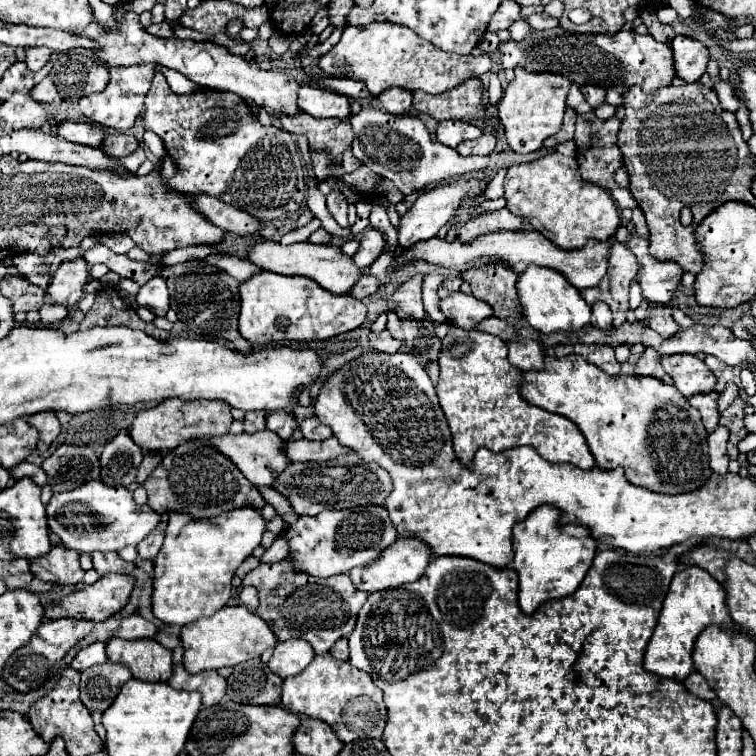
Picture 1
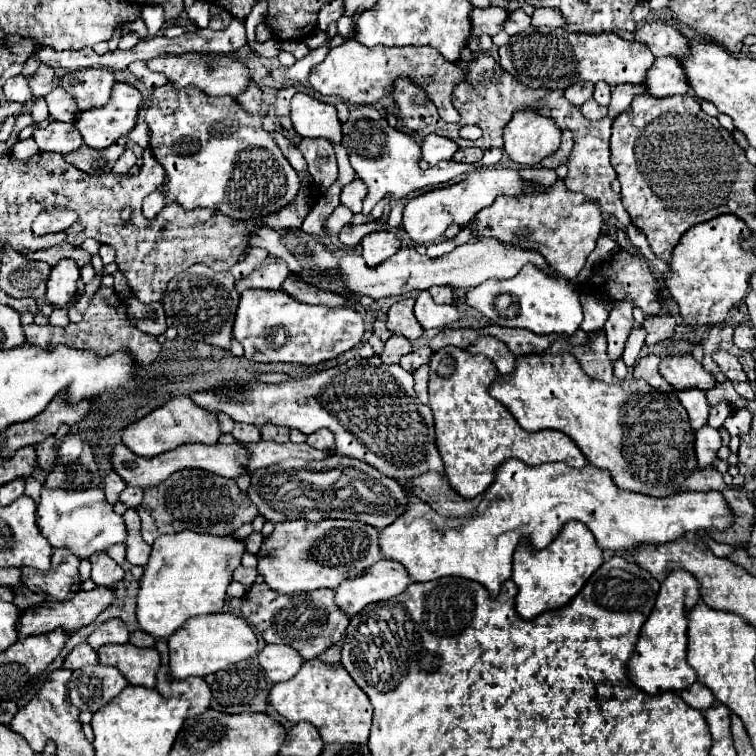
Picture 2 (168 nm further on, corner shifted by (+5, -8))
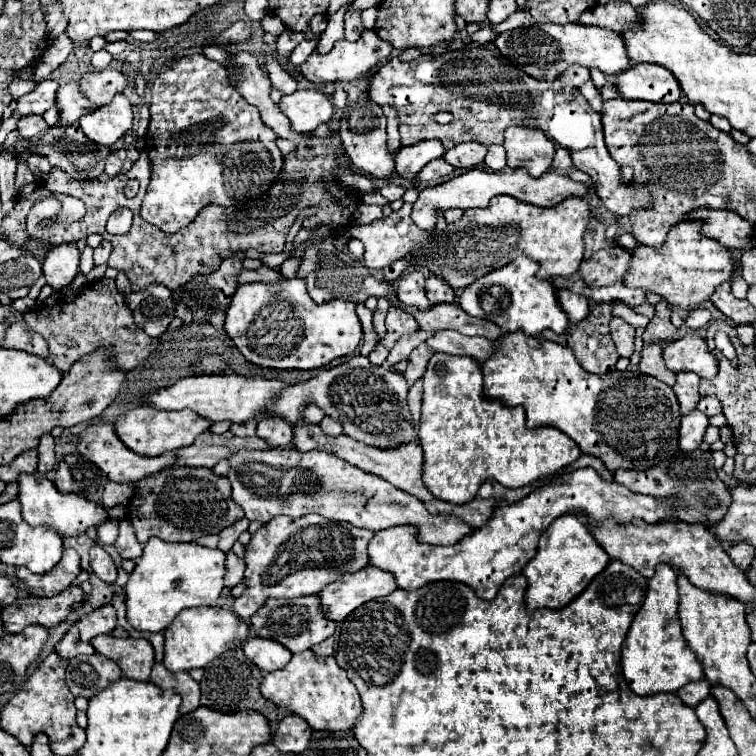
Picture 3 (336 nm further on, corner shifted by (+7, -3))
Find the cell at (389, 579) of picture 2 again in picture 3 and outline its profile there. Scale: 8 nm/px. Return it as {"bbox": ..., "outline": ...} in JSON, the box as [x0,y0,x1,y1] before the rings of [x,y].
{"bbox":[321,567,397,621],"outline":[[[365,567],[357,573],[347,573],[339,581],[327,585],[321,595],[321,607],[333,621],[343,621],[359,605],[389,595],[397,589],[393,573],[379,567]]]}

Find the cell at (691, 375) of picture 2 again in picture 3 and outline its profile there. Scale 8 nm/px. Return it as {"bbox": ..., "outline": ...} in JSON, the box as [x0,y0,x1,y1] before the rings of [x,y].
{"bbox":[663,333,717,379],"outline":[[[689,333],[663,349],[665,367],[673,373],[693,371],[701,379],[713,379],[717,375],[717,359],[709,353],[701,335]]]}

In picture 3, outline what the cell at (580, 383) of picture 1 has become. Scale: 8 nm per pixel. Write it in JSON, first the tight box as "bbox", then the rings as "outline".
{"bbox":[483,333,679,473],"outline":[[[505,333],[503,341],[495,341],[495,357],[489,357],[483,369],[483,393],[491,399],[501,399],[505,405],[523,405],[527,427],[541,425],[557,427],[569,435],[585,455],[599,457],[605,467],[615,473],[617,469],[645,471],[657,467],[667,457],[679,451],[679,401],[669,385],[639,371],[611,371],[605,375],[587,373],[571,353],[571,349],[545,341],[541,337],[527,337],[521,333]]]}

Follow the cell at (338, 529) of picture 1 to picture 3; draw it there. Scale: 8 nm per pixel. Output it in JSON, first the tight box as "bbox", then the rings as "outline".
{"bbox":[233,515,373,619],"outline":[[[279,515],[273,521],[265,523],[251,539],[251,543],[247,545],[247,553],[245,553],[245,579],[249,583],[249,589],[235,599],[235,607],[233,611],[243,617],[249,619],[267,597],[275,597],[275,599],[283,599],[283,597],[301,597],[301,595],[311,595],[311,593],[319,593],[327,583],[337,581],[343,573],[355,573],[363,567],[369,565],[369,557],[367,557],[367,545],[371,541],[373,533],[369,529],[359,529],[349,525],[347,521],[329,521],[321,515],[303,515],[299,519],[287,517],[287,515]]]}

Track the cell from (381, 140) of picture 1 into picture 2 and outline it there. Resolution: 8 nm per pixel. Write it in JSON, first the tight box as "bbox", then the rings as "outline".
{"bbox":[343,106,481,214],"outline":[[[355,106],[349,112],[347,122],[343,122],[343,146],[349,152],[353,170],[357,172],[357,176],[365,182],[369,190],[365,204],[363,204],[363,214],[370,214],[375,202],[379,202],[383,196],[393,194],[393,198],[405,198],[407,194],[415,190],[451,182],[453,178],[459,178],[481,166],[481,164],[471,166],[471,164],[459,164],[453,160],[445,160],[429,170],[421,170],[419,168],[421,148],[415,142],[415,138],[391,128],[387,120],[383,118],[383,114],[373,106]]]}

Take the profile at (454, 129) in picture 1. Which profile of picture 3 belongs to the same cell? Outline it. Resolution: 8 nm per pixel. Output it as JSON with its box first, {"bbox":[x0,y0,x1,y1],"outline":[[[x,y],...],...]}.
{"bbox":[395,139,445,179],"outline":[[[425,139],[419,141],[415,145],[407,145],[401,147],[397,153],[397,163],[395,163],[395,171],[403,177],[403,179],[413,179],[415,173],[425,167],[429,161],[443,157],[445,155],[445,147],[435,141],[435,139]]]}

